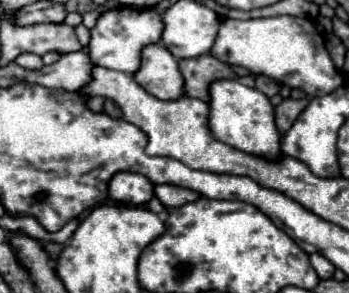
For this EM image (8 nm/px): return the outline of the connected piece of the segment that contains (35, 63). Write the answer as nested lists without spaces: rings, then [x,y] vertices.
[[[24,53],[24,55],[18,55],[16,57],[16,63],[20,67],[26,67],[26,69],[40,69],[44,63],[42,63],[42,57],[40,55],[32,55],[32,53]]]

